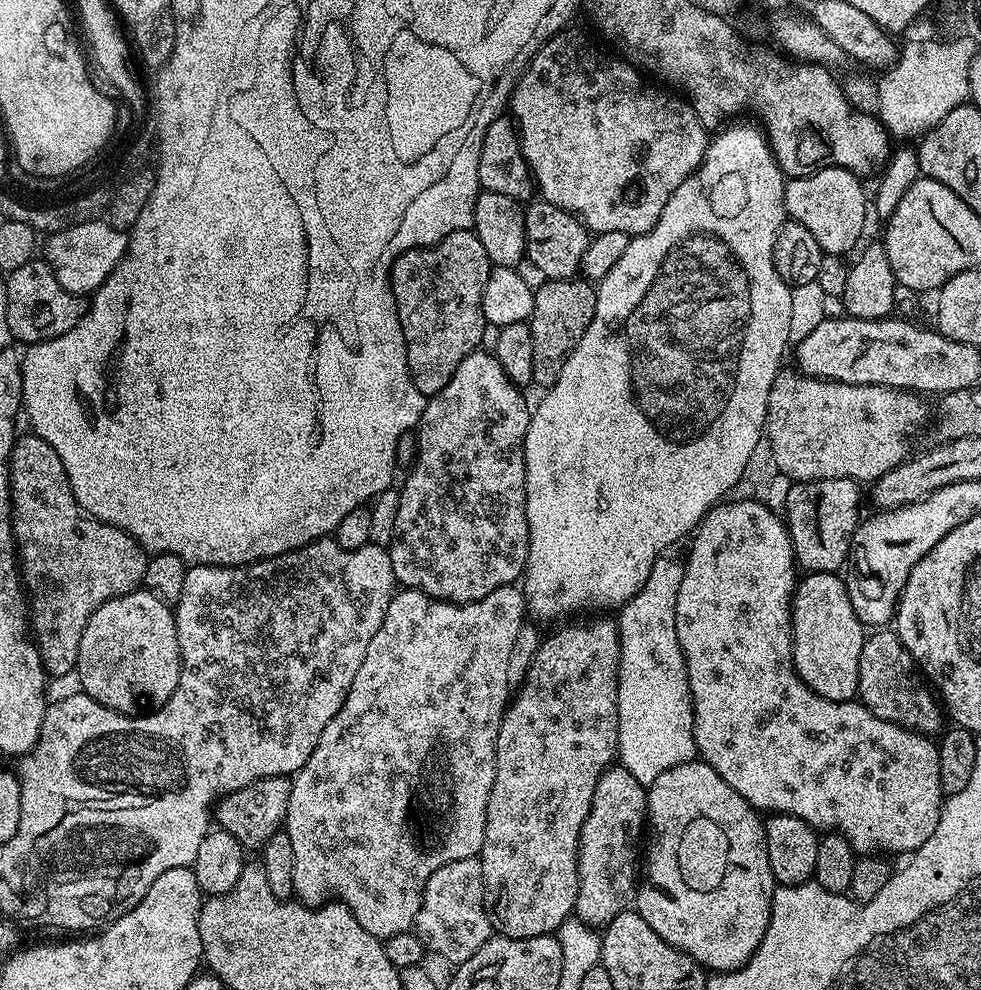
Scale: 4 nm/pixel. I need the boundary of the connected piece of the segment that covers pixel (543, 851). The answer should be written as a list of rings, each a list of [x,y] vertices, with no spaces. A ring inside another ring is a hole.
[[[596,620],[593,624],[568,624],[557,630],[553,636],[545,635],[540,642],[540,649],[534,654],[534,662],[524,676],[524,682],[515,689],[510,703],[504,709],[504,717],[498,730],[496,743],[496,769],[494,770],[494,786],[490,790],[490,798],[486,802],[486,830],[482,838],[479,861],[482,866],[482,882],[484,883],[484,906],[488,909],[488,917],[493,929],[501,936],[510,938],[534,938],[555,933],[562,922],[573,915],[578,898],[578,858],[576,847],[580,841],[580,831],[590,814],[590,806],[594,802],[594,790],[598,786],[598,778],[607,768],[613,767],[618,753],[618,670],[620,669],[620,630],[615,623],[608,620]]]

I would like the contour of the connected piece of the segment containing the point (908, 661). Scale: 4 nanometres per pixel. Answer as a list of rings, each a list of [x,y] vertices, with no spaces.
[[[876,630],[873,632],[876,633],[873,636],[871,633],[864,641],[860,659],[858,696],[864,707],[869,708],[878,718],[886,722],[894,722],[903,728],[909,728],[912,732],[939,733],[945,727],[946,716],[942,711],[941,701],[922,679],[916,659],[906,650],[906,646],[900,641],[895,631]]]

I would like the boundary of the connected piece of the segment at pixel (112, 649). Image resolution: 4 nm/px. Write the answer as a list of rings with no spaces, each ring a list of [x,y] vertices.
[[[137,590],[108,600],[86,622],[82,642],[78,646],[78,662],[74,669],[80,675],[79,687],[90,698],[115,712],[144,714],[160,708],[174,694],[180,681],[180,646],[176,629],[176,613],[169,601],[159,600],[147,590]]]

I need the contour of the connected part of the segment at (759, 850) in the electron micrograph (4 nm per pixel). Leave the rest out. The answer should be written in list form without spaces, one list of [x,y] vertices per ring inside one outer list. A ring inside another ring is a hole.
[[[694,759],[688,764],[679,764],[662,774],[647,789],[648,794],[648,814],[646,817],[646,860],[648,865],[643,865],[642,879],[639,881],[634,901],[635,911],[640,913],[658,934],[670,946],[674,946],[678,951],[684,952],[692,960],[695,960],[701,968],[709,973],[733,972],[736,968],[743,968],[745,962],[750,959],[758,950],[762,938],[766,934],[766,926],[770,922],[772,913],[772,895],[776,893],[778,887],[774,874],[770,870],[770,858],[766,854],[766,840],[764,838],[764,826],[757,809],[752,808],[740,797],[722,777],[709,766],[709,764]]]

